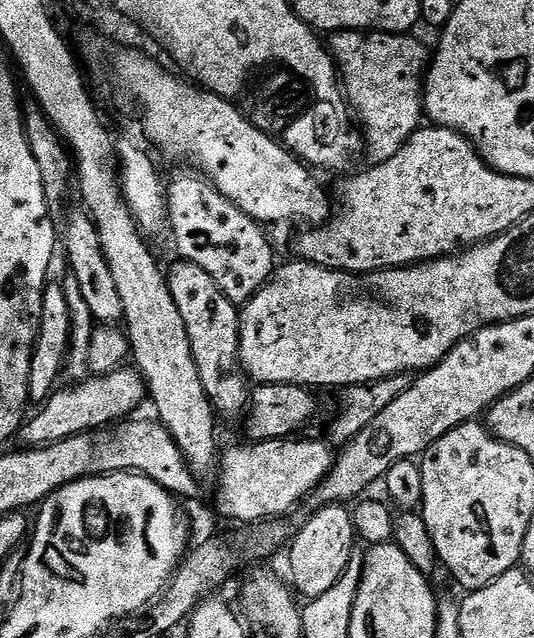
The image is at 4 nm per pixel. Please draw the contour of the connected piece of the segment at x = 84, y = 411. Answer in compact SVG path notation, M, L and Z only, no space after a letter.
M121 368L104 377L92 376L73 386L76 386L73 390L57 389L49 397L48 401L37 409L40 411L33 418L31 415L21 425L18 431L18 438L19 441L24 441L21 443L25 447L52 446L55 442L61 442L64 438L80 436L85 432L99 431L104 428L99 428L99 426L104 426L107 422L117 421L116 423L119 423L121 420L127 419L133 412L136 412L131 412L131 410L138 409L140 401L143 398L145 401L146 398L144 380L132 368Z

